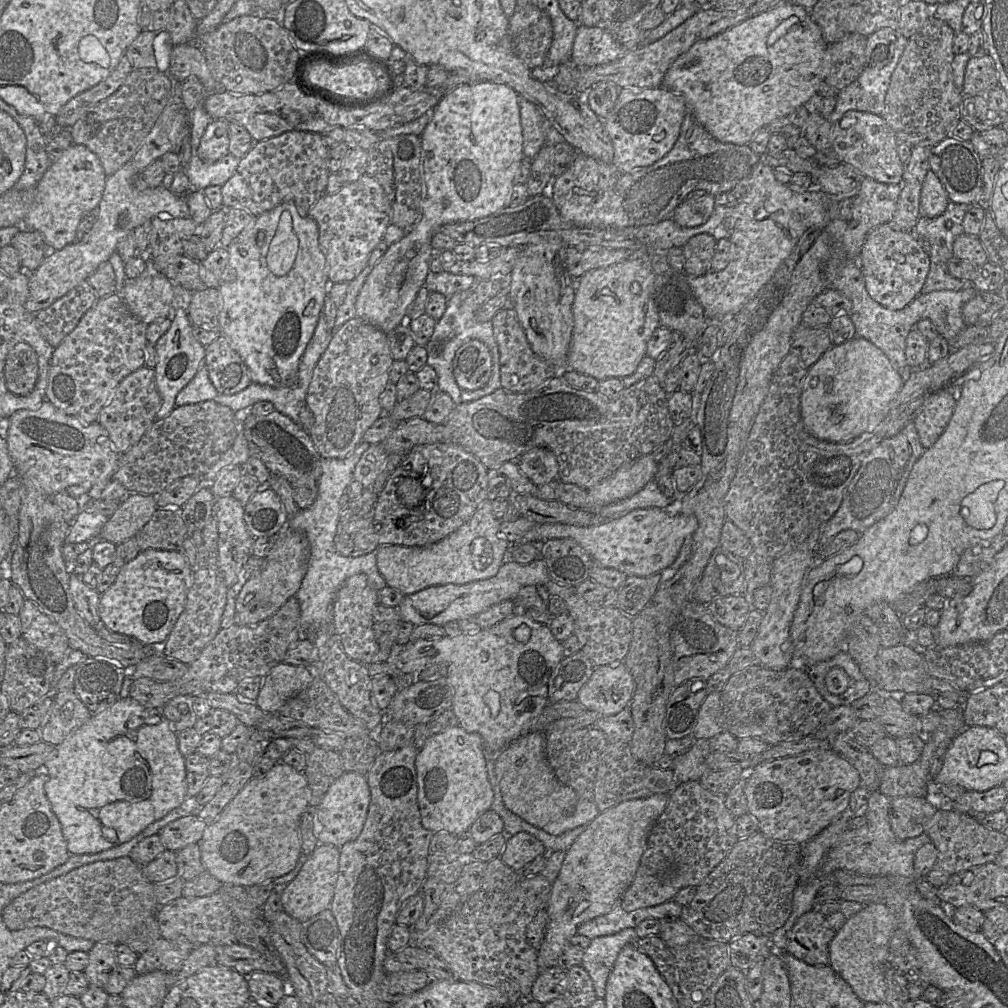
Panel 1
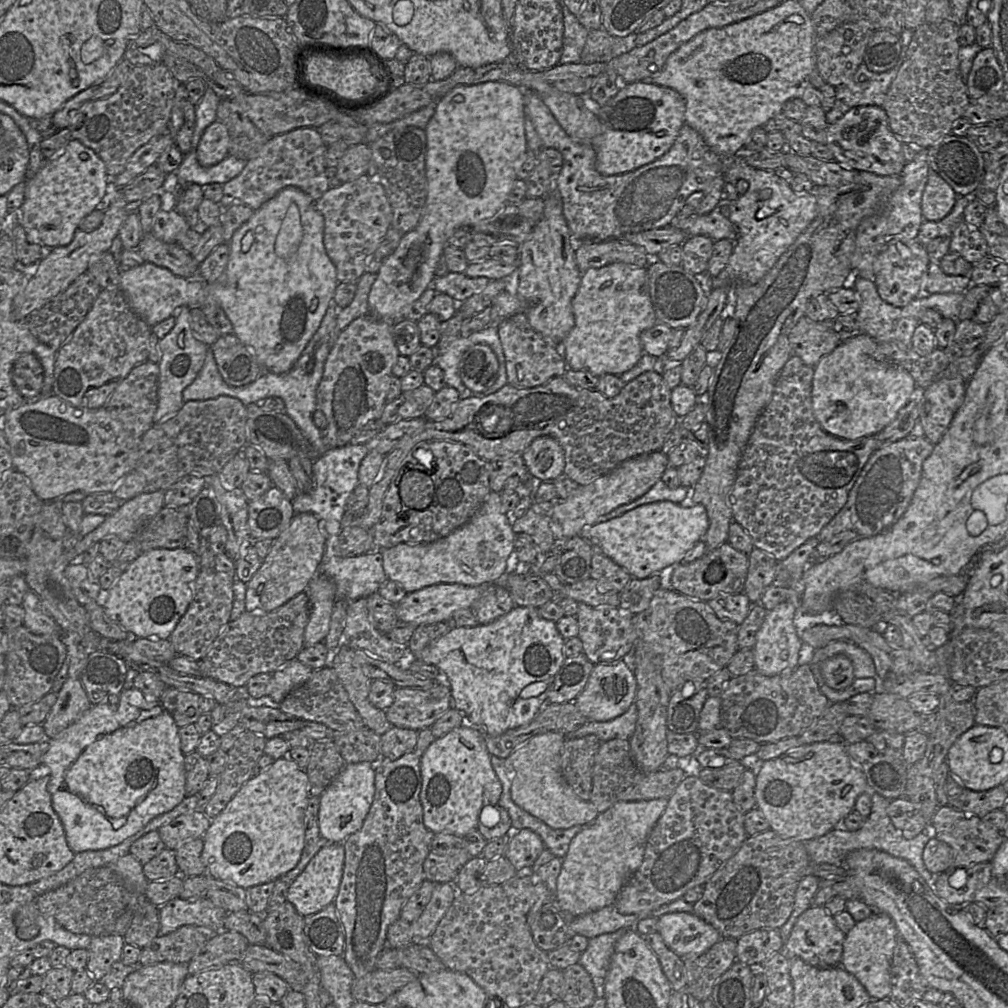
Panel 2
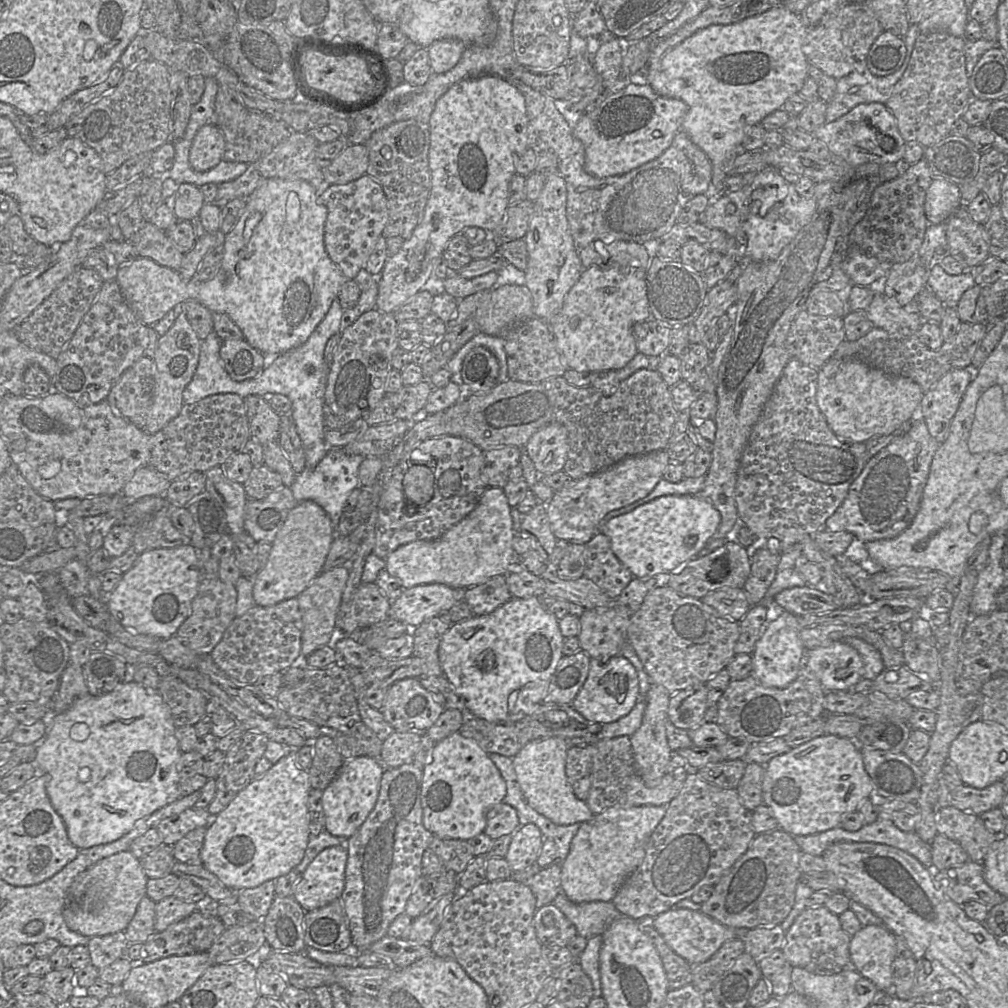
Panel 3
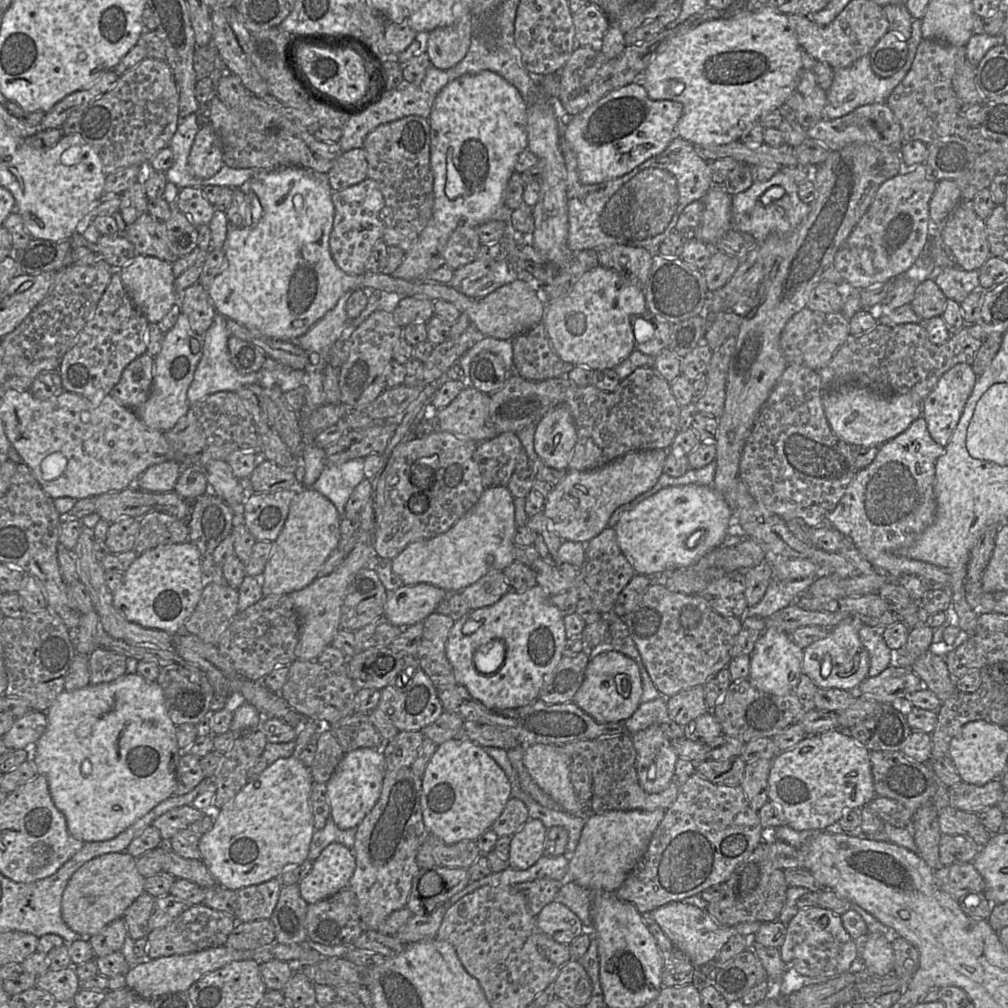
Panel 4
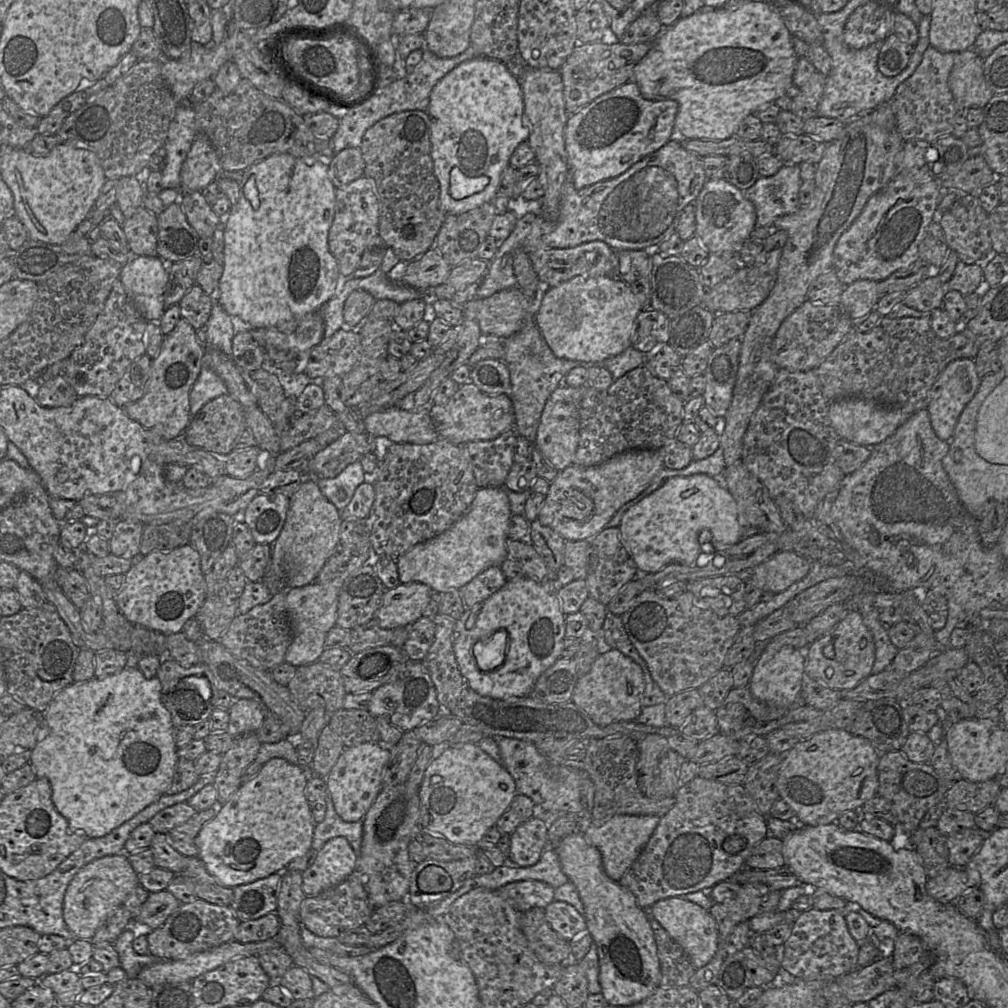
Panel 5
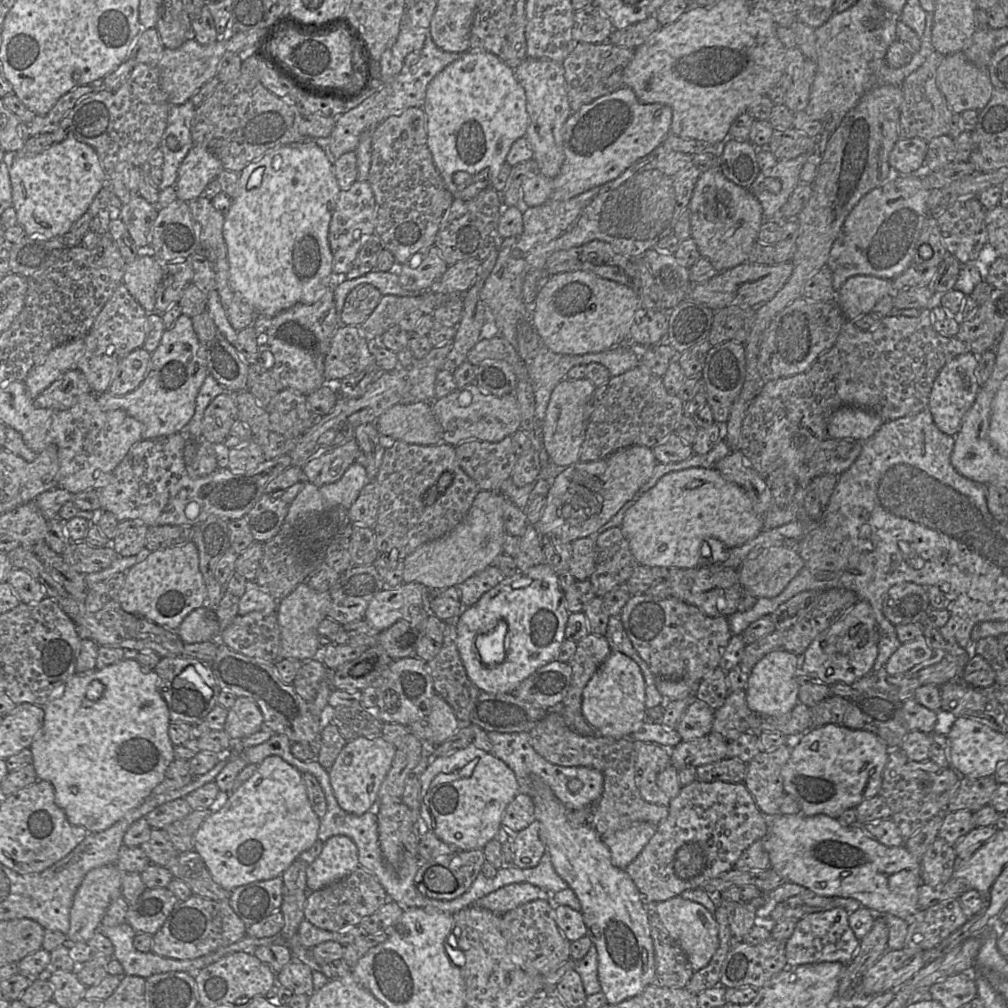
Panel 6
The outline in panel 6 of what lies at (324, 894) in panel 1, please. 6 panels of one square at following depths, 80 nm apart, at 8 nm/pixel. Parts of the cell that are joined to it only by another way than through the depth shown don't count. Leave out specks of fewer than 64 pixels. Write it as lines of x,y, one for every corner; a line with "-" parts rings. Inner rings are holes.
345,835
332,836
324,843
319,857
308,866
307,890
320,890
350,875
359,866
355,842

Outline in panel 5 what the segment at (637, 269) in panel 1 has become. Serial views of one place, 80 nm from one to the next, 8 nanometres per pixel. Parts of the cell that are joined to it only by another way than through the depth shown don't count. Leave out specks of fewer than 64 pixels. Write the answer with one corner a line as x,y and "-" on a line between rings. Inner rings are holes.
576,276
546,290
534,321
556,357
597,363
632,345
634,322
645,308
618,277

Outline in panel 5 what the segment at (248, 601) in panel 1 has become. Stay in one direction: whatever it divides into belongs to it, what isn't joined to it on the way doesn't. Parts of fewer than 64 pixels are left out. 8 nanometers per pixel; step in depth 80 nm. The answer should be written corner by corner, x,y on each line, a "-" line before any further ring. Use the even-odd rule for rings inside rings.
306,479
290,497
284,525
272,544
270,564
262,578
272,595
314,583
340,542
340,511
321,493
317,481

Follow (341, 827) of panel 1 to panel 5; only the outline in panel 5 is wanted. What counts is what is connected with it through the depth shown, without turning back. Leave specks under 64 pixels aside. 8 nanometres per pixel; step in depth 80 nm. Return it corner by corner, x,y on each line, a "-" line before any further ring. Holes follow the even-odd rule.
366,742
344,749
326,778
336,812
344,821
363,821
383,789
383,776
390,757
390,747
382,743

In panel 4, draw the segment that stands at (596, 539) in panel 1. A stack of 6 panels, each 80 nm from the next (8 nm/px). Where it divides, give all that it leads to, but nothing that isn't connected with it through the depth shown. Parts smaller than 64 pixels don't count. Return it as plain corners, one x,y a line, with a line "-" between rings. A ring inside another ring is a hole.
696,484
669,486
661,489
633,509
624,512
614,527
617,541
622,552
633,566
636,574
647,577
664,577
677,569
687,568
698,562
706,554
719,548
728,535
732,511
727,502
712,486
-
703,530
703,541
694,548
688,548
688,537

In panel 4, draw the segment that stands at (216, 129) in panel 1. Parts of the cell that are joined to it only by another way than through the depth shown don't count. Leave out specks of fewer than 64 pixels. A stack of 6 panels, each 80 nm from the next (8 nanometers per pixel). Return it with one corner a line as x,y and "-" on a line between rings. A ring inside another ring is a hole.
203,123
188,156
189,172
196,178
207,179
214,176
223,165
220,138
209,123

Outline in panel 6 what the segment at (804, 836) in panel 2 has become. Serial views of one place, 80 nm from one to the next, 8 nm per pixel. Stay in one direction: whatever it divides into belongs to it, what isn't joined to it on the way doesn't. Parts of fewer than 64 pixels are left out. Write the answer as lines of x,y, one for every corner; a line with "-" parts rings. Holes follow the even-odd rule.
826,724
809,729
800,738
788,738
788,745
791,747
791,755
782,769
783,788
785,794
798,802
800,812
804,815
824,814
837,819
844,810
855,808
864,800
879,794
882,772
890,749
875,734
844,725

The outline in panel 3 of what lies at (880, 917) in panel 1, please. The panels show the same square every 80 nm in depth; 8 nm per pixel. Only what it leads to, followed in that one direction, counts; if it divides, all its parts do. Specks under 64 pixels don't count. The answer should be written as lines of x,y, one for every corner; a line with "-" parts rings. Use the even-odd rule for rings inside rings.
884,925
863,926
851,937
850,965
862,976
872,981
880,993
889,993
893,989
892,962
897,949
897,936

